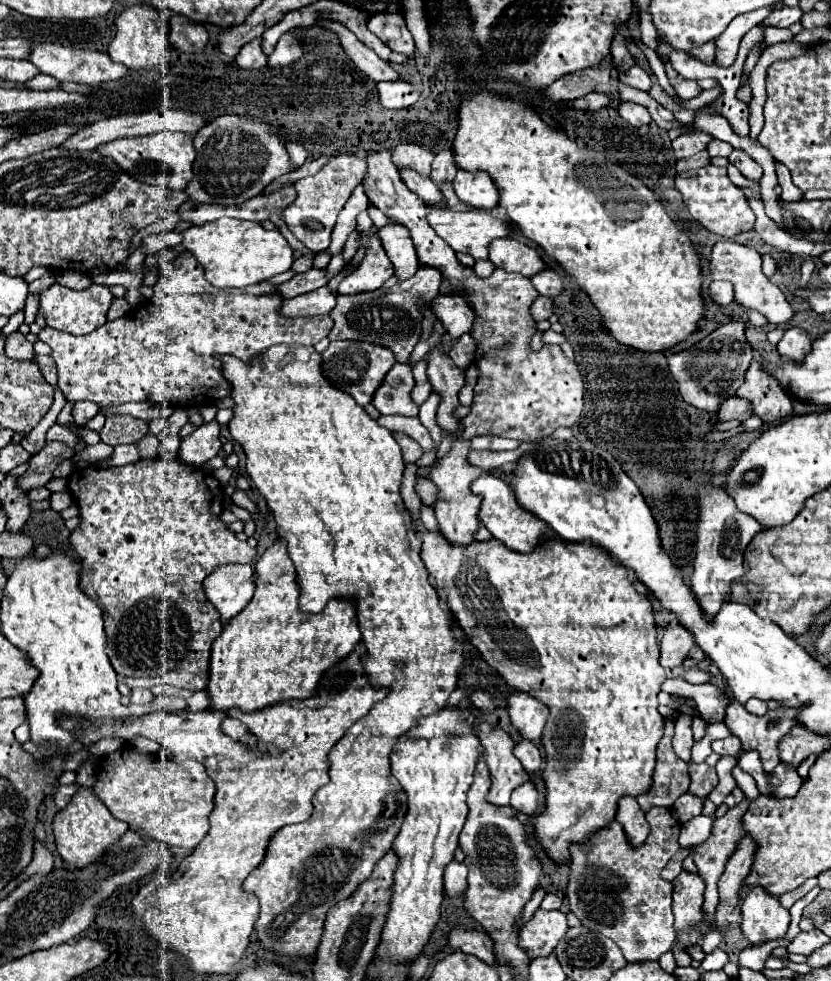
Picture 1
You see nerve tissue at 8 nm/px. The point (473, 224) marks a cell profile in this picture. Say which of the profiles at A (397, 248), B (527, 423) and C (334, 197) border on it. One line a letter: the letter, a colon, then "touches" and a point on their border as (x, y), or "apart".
A: apart
B: touches (437, 234)
C: apart

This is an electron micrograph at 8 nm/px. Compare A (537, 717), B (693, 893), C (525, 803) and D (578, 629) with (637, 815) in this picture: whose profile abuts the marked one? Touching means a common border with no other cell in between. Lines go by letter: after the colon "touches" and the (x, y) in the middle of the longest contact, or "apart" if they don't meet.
A: apart
B: apart
C: apart
D: touches (619, 799)

